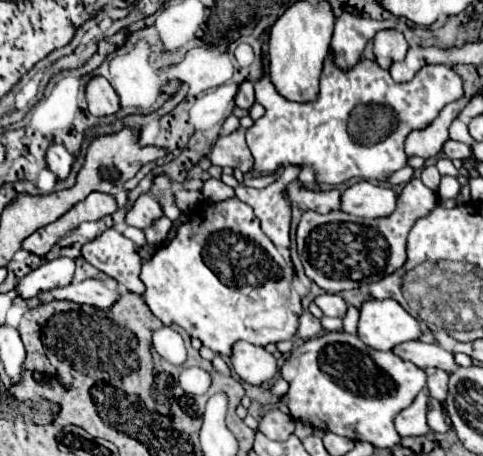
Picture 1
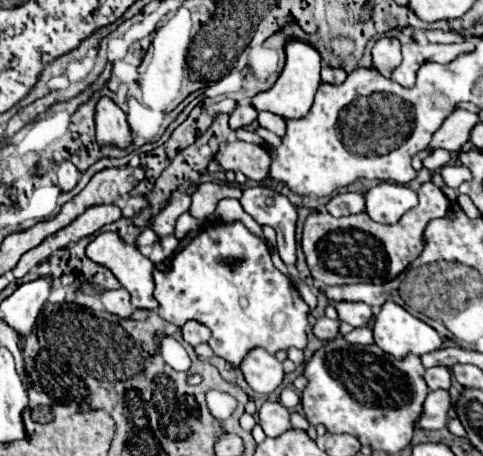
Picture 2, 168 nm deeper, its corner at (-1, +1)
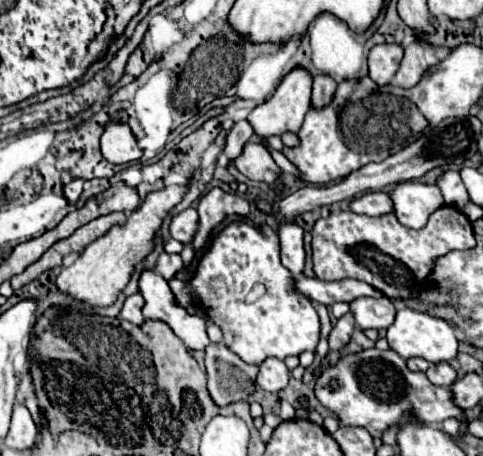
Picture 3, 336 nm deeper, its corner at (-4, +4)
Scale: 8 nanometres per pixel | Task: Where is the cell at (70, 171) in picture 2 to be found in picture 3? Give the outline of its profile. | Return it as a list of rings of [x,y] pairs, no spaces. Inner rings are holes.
[[[72,179],[68,185],[64,185],[64,197],[70,201],[70,203],[76,203],[82,195],[82,179]]]

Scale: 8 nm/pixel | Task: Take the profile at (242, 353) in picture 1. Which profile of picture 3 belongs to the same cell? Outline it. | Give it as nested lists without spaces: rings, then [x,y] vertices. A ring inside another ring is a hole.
[[[266,359],[266,363],[260,365],[260,373],[258,373],[258,387],[270,391],[270,393],[278,393],[288,385],[288,377],[290,371],[284,365],[284,361],[280,359]]]

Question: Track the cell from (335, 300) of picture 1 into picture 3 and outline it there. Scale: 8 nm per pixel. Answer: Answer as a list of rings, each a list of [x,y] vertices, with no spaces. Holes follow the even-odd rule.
[[[360,297],[350,303],[356,325],[362,329],[388,329],[394,323],[396,307],[388,297]]]

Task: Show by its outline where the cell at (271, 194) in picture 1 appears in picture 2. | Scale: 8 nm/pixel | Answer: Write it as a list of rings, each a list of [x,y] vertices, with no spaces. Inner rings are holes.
[[[253,186],[243,190],[243,210],[253,216],[255,222],[271,226],[277,232],[277,250],[287,266],[295,266],[295,222],[297,210],[287,196],[275,192],[269,186]]]

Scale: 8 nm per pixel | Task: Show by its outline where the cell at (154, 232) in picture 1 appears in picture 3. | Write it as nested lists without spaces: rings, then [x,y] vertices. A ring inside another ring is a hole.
[[[162,253],[162,255],[160,255],[158,265],[156,265],[156,273],[162,275],[166,281],[174,279],[180,269],[182,269],[182,259],[180,259],[180,255],[168,255],[168,253]]]

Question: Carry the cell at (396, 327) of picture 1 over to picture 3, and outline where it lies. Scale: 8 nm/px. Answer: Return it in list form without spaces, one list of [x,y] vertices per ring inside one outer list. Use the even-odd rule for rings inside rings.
[[[400,309],[396,315],[394,325],[388,327],[388,335],[386,330],[378,331],[379,337],[388,339],[390,349],[394,349],[400,357],[408,359],[408,357],[422,357],[430,363],[438,363],[438,361],[450,361],[458,355],[458,339],[454,333],[454,327],[434,315],[416,311],[416,309]]]

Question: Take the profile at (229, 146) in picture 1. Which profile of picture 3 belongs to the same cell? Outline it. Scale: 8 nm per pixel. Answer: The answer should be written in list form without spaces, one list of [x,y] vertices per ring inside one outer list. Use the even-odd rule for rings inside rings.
[[[254,141],[246,143],[242,155],[234,161],[234,165],[242,175],[246,175],[252,181],[276,185],[278,189],[282,187],[280,167],[274,163],[274,159],[264,143],[254,143]]]

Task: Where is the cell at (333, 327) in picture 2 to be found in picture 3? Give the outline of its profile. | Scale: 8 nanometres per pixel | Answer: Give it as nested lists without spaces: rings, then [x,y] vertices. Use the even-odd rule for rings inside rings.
[[[348,311],[344,317],[338,319],[336,327],[330,333],[330,339],[328,339],[330,351],[340,351],[342,347],[346,347],[352,339],[352,331],[354,331],[354,315],[352,311]]]

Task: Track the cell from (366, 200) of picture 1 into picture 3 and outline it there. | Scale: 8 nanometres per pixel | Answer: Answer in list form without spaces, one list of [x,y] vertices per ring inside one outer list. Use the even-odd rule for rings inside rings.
[[[420,181],[400,183],[394,187],[392,201],[398,221],[412,229],[422,229],[428,217],[444,205],[438,185],[426,185]]]

